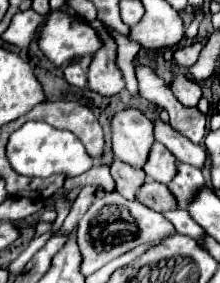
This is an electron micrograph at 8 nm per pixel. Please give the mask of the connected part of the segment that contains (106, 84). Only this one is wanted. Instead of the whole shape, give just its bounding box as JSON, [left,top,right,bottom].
[88,21,126,97]

